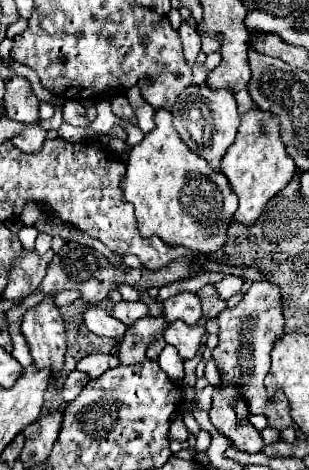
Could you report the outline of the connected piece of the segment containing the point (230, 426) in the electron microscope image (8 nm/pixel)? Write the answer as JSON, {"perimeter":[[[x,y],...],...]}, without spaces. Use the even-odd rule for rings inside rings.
{"perimeter":[[[232,383],[216,385],[210,409],[212,425],[222,435],[226,435],[236,449],[246,453],[258,453],[264,441],[260,437],[260,431],[248,419],[248,401],[240,395],[240,391],[236,391]]]}

